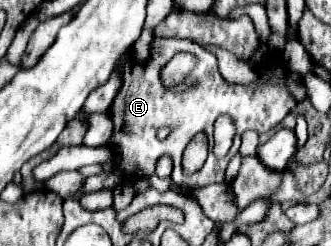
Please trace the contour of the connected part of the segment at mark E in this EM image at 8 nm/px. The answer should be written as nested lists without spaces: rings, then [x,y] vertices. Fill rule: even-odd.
[[[153,36],[153,42],[151,42],[151,46],[149,46],[149,58],[147,58],[147,60],[137,60],[135,54],[133,54],[133,48],[129,48],[125,56],[127,56],[127,58],[125,58],[123,66],[119,68],[123,84],[121,84],[119,92],[115,94],[113,104],[109,106],[109,118],[111,118],[111,122],[113,122],[113,134],[111,134],[107,146],[109,146],[111,152],[113,152],[113,160],[107,162],[107,164],[101,164],[101,172],[99,172],[99,174],[85,178],[85,184],[81,186],[79,196],[87,194],[87,192],[101,190],[103,184],[105,184],[105,180],[107,180],[113,172],[117,172],[117,170],[121,170],[121,168],[123,168],[125,172],[133,172],[131,168],[137,168],[137,166],[133,166],[133,162],[141,162],[141,166],[147,166],[147,162],[149,162],[147,156],[151,156],[151,174],[153,174],[157,160],[159,160],[161,156],[165,156],[165,154],[173,158],[172,179],[175,184],[183,184],[183,186],[209,186],[209,184],[225,182],[225,170],[227,170],[229,158],[219,160],[219,158],[215,158],[215,154],[212,151],[214,142],[213,124],[215,124],[217,116],[227,114],[227,116],[231,116],[233,122],[237,124],[237,134],[235,134],[235,140],[233,140],[233,146],[231,146],[231,156],[233,156],[233,154],[239,150],[241,134],[243,134],[245,130],[255,130],[255,132],[263,134],[263,132],[267,132],[269,128],[273,128],[273,126],[277,124],[277,120],[281,122],[281,120],[293,110],[293,106],[297,104],[297,102],[293,102],[293,96],[291,96],[285,88],[273,86],[261,72],[259,72],[259,80],[257,80],[255,84],[249,84],[249,86],[227,82],[227,80],[221,76],[221,72],[219,72],[219,66],[217,66],[215,56],[213,56],[211,52],[207,52],[205,48],[201,48],[197,42],[189,42],[189,40],[171,40],[171,38],[165,38],[165,36]],[[183,50],[185,50],[185,52],[193,52],[193,54],[199,58],[199,64],[189,72],[189,76],[187,76],[177,88],[167,90],[167,88],[163,88],[163,84],[159,82],[159,66],[165,66],[165,64],[173,58],[173,54],[183,52]],[[161,126],[169,126],[169,128],[171,128],[171,132],[169,132],[169,136],[167,136],[165,140],[159,140],[159,138],[157,138],[157,132],[159,132]],[[197,132],[207,132],[209,154],[201,170],[191,175],[185,175],[183,174],[181,156],[179,156],[179,144],[181,144],[181,140],[183,140],[183,148],[185,148],[187,142],[189,142],[189,138],[193,138]]]

